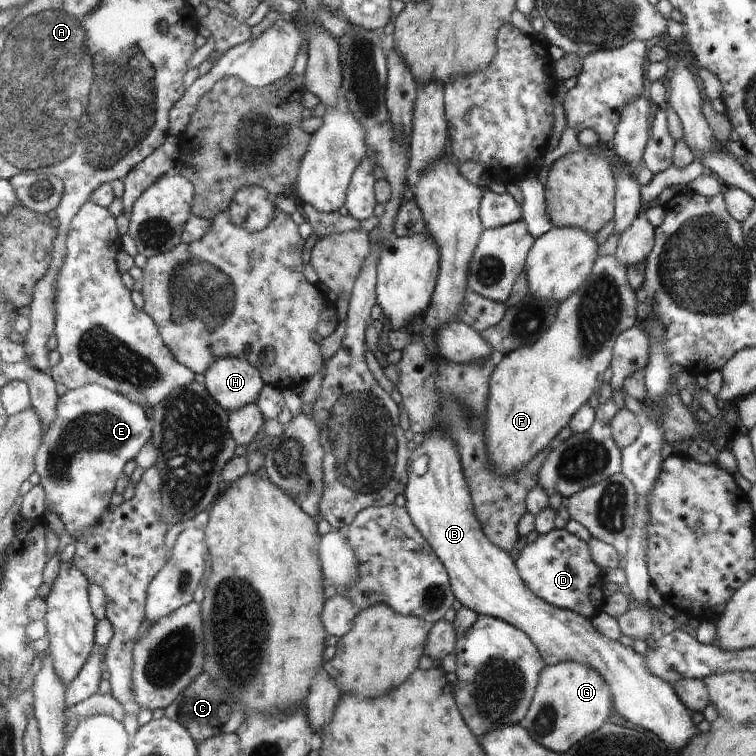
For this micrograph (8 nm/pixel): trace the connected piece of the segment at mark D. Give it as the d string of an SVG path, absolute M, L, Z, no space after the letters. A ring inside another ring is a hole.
M554 528L547 534L539 535L532 544L526 545L515 566L519 570L520 579L538 599L555 608L592 619L602 604L602 590L596 584L600 570L592 560L586 542L565 529Z

